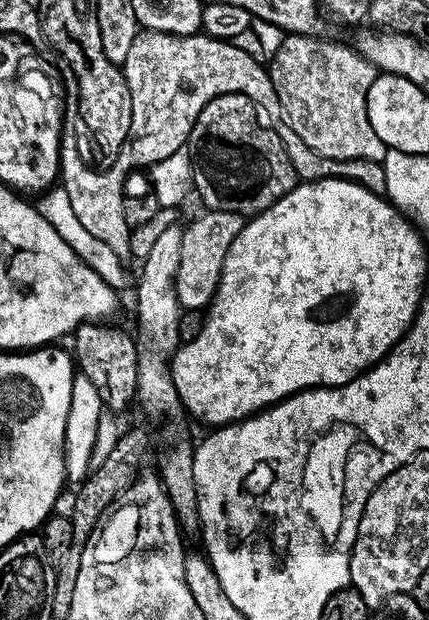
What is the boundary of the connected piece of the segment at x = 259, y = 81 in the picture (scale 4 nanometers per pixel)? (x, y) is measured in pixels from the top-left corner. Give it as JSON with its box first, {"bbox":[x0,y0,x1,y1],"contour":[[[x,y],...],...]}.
{"bbox":[102,29,386,195],"contour":[[[142,29],[132,42],[127,60],[120,64],[120,71],[124,76],[124,91],[126,87],[130,94],[130,127],[120,153],[114,157],[116,167],[106,169],[102,187],[124,187],[131,168],[150,169],[154,163],[171,156],[176,149],[187,146],[196,117],[204,105],[208,105],[208,101],[217,95],[244,95],[255,107],[264,111],[266,107],[267,113],[278,119],[273,120],[272,126],[286,142],[286,152],[299,180],[347,179],[364,185],[364,189],[377,195],[382,195],[386,190],[381,163],[363,159],[329,159],[308,149],[308,145],[296,137],[283,118],[269,70],[244,50],[236,48],[231,41],[214,39],[205,33],[173,35]]]}

